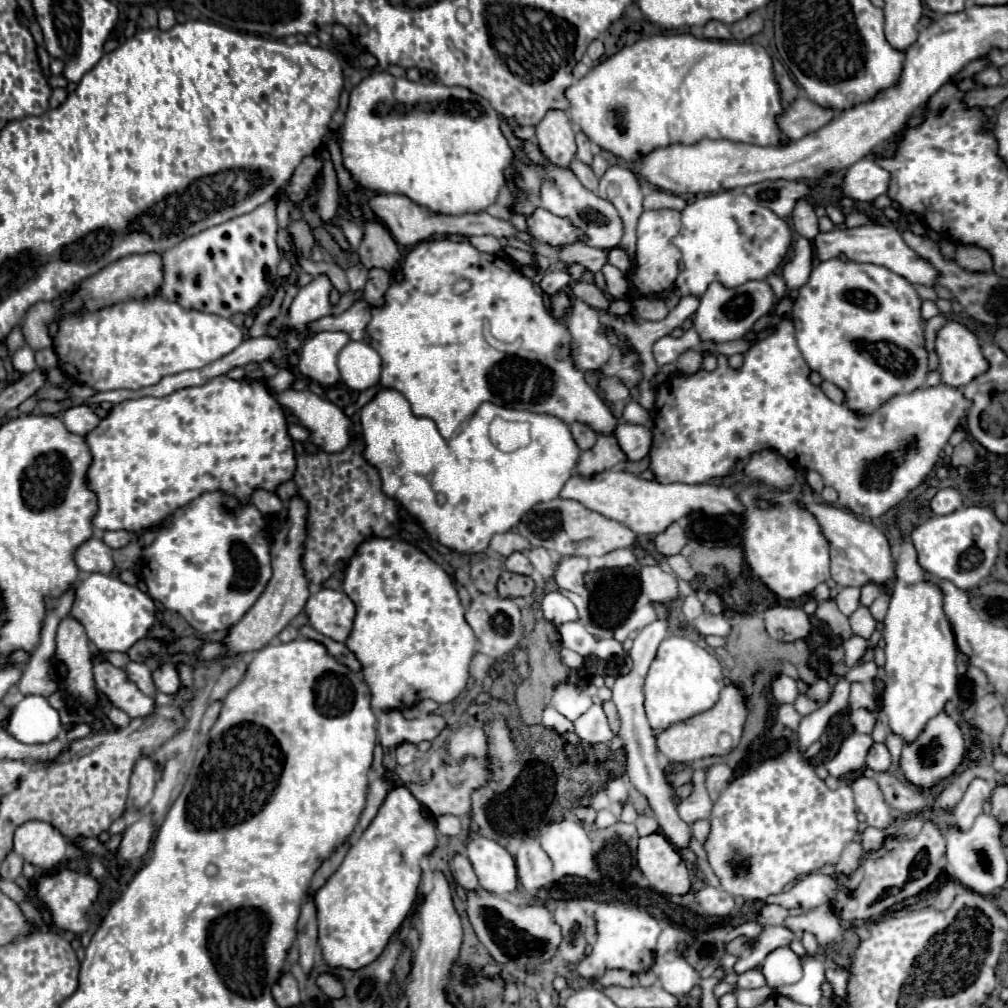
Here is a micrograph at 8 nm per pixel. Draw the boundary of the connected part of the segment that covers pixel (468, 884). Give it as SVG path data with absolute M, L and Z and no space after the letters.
M456 855L452 859L452 869L454 869L456 881L462 889L466 889L466 891L476 891L478 889L478 879L476 879L472 863L468 861L466 855Z

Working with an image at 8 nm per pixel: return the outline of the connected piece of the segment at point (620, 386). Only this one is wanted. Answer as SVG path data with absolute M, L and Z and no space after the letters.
M602 377L600 379L600 391L612 403L628 403L632 399L628 387L624 383L620 383L616 377Z

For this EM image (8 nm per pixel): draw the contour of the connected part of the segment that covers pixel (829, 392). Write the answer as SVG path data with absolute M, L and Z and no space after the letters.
M822 381L820 387L822 387L822 391L826 393L828 399L832 399L834 403L844 403L844 393L836 385L832 385L830 381Z

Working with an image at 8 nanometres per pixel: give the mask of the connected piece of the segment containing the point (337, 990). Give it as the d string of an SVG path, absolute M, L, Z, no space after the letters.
M320 973L316 977L316 985L322 989L324 995L328 995L332 999L344 997L344 987L342 987L340 979L336 975L332 975L332 973Z

